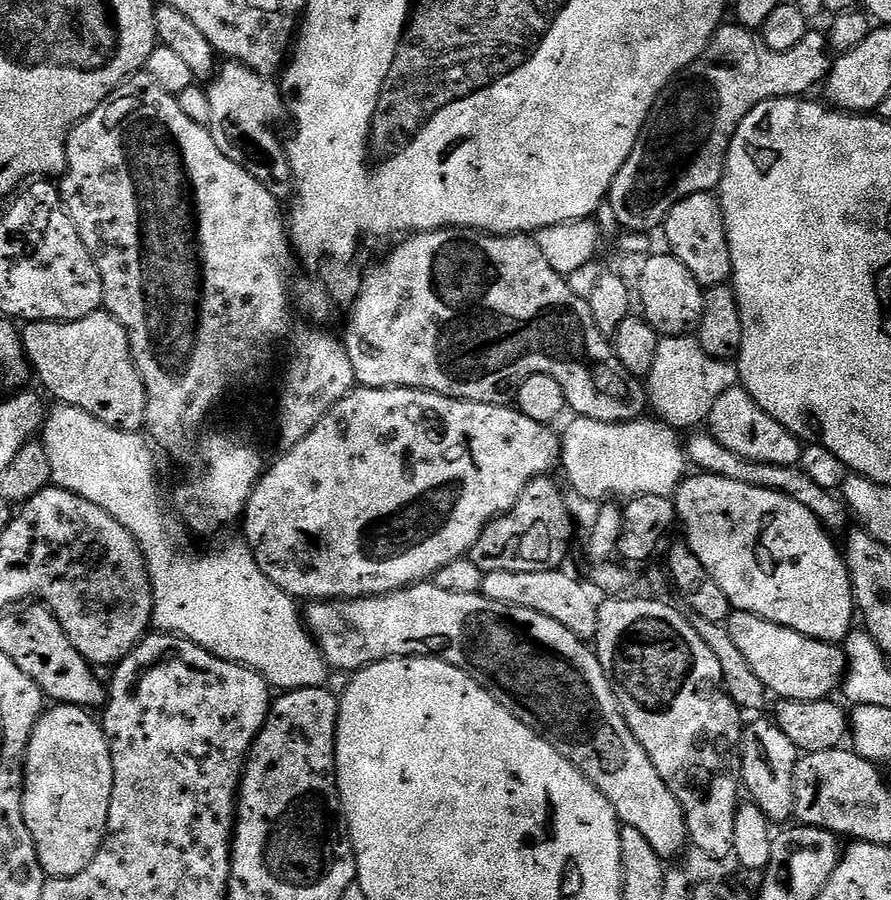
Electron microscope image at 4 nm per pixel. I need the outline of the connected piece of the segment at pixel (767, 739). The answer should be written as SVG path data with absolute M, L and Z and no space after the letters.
M771 719L745 723L740 734L740 774L743 787L750 795L751 803L761 808L769 821L793 819L794 770L798 753L794 742L782 734L782 730Z

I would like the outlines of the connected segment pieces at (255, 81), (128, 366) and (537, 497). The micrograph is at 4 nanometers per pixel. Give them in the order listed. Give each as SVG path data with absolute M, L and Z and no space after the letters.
M228 62L217 71L207 85L210 98L210 122L207 127L212 133L218 150L226 158L246 165L249 172L268 185L279 189L279 184L293 183L292 169L288 166L288 153L285 145L272 133L268 124L276 124L280 115L285 115L284 97L280 95L280 85L275 79L258 74L244 64Z
M101 310L81 320L34 320L23 325L22 339L31 371L40 375L41 382L56 395L59 403L86 410L94 418L106 422L106 426L114 426L123 432L140 432L145 427L148 395L144 389L144 379L136 368L126 330L113 316Z
M551 475L535 476L522 490L520 497L508 512L491 520L482 530L482 534L472 547L470 559L478 570L484 573L494 570L514 570L515 572L537 572L548 567L559 569L568 556L568 543L572 540L572 516L568 513L568 504L560 493L558 485Z

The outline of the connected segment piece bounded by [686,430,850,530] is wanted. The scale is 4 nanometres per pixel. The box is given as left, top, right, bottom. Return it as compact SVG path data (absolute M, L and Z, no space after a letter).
M696 430L689 436L692 437L686 440L686 452L691 463L693 460L700 467L697 469L701 473L710 476L725 476L734 482L746 482L746 486L758 486L759 488L769 488L775 492L784 492L790 498L794 498L794 502L802 502L802 506L810 509L820 519L820 523L829 530L842 527L847 522L848 516L850 517L847 503L835 491L818 486L810 478L806 478L806 474L800 467L787 468L786 466L759 464L753 460L747 460L726 450L726 446L719 444L707 430Z

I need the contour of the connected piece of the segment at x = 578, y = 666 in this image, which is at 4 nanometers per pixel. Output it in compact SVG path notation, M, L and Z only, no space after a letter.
M434 582L409 584L408 587L399 588L397 592L388 592L385 596L363 596L360 600L313 600L303 609L302 616L306 621L308 631L312 633L312 639L320 647L320 652L324 656L324 661L327 662L329 669L341 668L342 671L348 672L347 674L355 674L360 669L367 668L370 664L377 664L380 660L426 656L437 660L445 660L450 666L462 670L471 680L478 682L478 686L482 686L482 690L486 690L497 702L506 706L506 710L510 710L510 714L514 714L514 718L518 718L518 722L536 729L544 739L551 742L554 750L558 750L558 754L562 754L571 764L576 765L580 773L607 798L610 806L614 806L616 817L620 819L621 825L634 826L645 836L646 842L650 842L650 846L654 846L654 850L661 858L678 855L680 847L686 844L688 827L684 821L684 807L676 801L676 795L668 789L666 782L662 782L658 770L654 770L654 762L650 762L646 750L642 750L638 738L634 738L630 726L626 726L614 690L602 670L595 651L585 641L579 640L574 634L570 634L570 630L566 630L566 626L562 626L562 622L554 622L554 618L546 618L546 614L538 614L534 610L494 602L480 592L450 594L450 590L442 590Z

